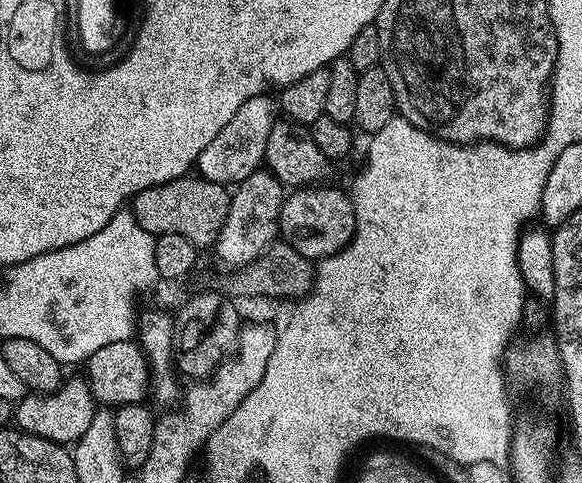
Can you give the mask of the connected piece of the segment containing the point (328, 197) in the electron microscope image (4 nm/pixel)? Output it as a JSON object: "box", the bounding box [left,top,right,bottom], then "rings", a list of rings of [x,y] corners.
{"box":[279,185,355,261],"rings":[[[314,185],[293,189],[286,194],[281,207],[279,235],[296,253],[312,261],[320,261],[337,255],[353,239],[355,233],[355,209],[348,194],[326,185]]]}

